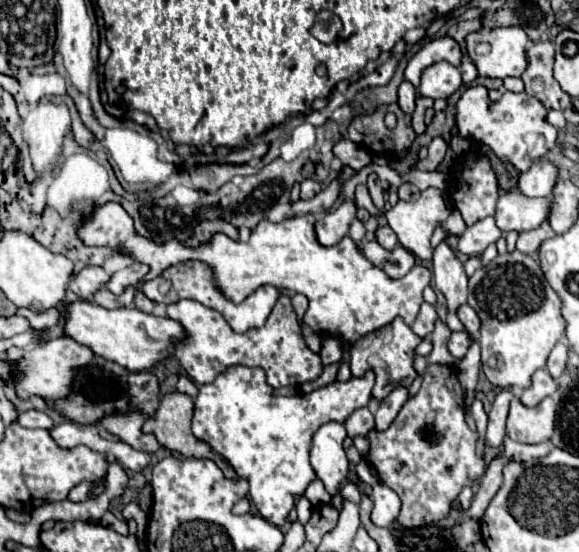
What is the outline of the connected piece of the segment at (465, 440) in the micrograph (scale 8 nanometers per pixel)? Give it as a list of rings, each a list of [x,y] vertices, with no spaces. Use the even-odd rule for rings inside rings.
[[[428,365],[420,391],[410,397],[404,407],[400,409],[398,417],[386,431],[372,429],[366,435],[370,449],[368,449],[368,463],[376,469],[378,479],[394,489],[402,501],[402,511],[398,515],[398,523],[406,529],[422,527],[444,519],[450,513],[452,501],[458,497],[464,485],[472,485],[476,479],[484,475],[486,463],[476,457],[476,439],[478,435],[468,429],[466,425],[466,409],[464,409],[464,391],[458,383],[456,373],[444,365]]]

